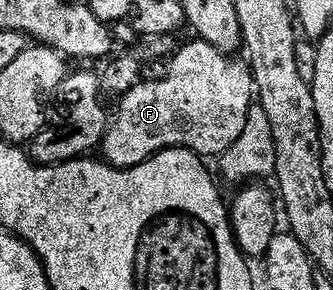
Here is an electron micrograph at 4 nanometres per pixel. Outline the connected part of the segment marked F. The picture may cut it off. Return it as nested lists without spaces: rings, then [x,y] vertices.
[[[192,38],[189,44],[181,43],[177,47],[174,55],[169,63],[169,73],[166,78],[161,81],[146,81],[136,84],[134,90],[130,90],[125,96],[119,97],[118,104],[120,109],[114,112],[111,117],[108,129],[104,135],[104,141],[100,143],[98,152],[105,164],[113,164],[116,168],[133,168],[142,162],[146,162],[151,156],[157,156],[159,152],[165,152],[167,148],[187,148],[190,152],[195,152],[201,158],[219,158],[226,150],[230,150],[230,146],[234,146],[234,142],[238,142],[238,138],[242,135],[242,130],[246,130],[246,118],[250,114],[254,103],[254,85],[252,83],[252,69],[243,59],[233,58],[229,53],[220,52],[217,48],[199,38]]]

